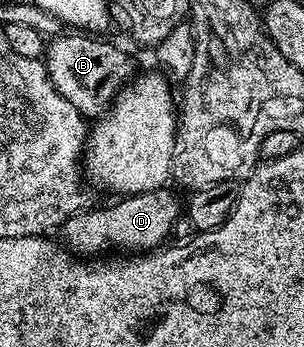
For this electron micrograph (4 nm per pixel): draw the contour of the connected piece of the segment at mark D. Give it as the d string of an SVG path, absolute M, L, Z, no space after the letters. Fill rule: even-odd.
M169 187L144 191L142 194L123 197L106 210L81 210L61 225L63 243L82 256L105 253L110 246L130 248L129 251L154 250L161 247L173 233L174 224L182 214L182 204Z

